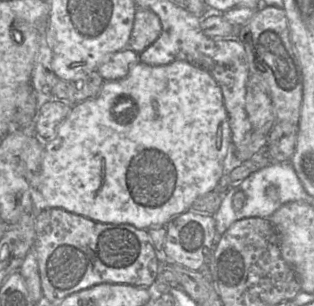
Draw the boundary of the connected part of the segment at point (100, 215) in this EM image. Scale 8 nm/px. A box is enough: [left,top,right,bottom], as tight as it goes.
[35,60,235,230]

